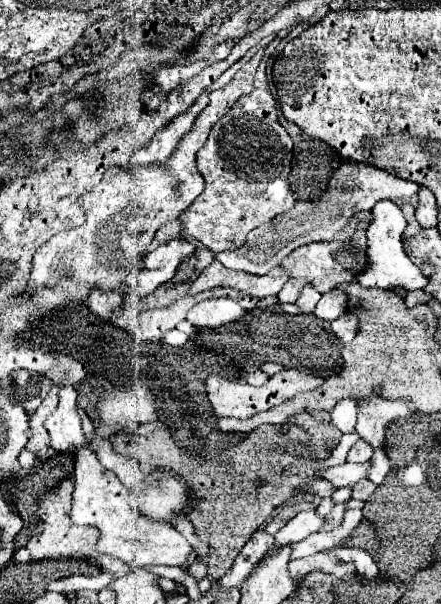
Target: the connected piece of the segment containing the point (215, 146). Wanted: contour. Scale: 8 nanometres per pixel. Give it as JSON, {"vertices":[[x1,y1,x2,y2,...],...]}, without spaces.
{"vertices":[[255,88,251,94,243,96,233,108,213,124,205,146,197,152,197,170,205,178,205,192,179,216,181,232,179,238,195,238,205,248,213,252,235,250,245,244,247,234,273,220,277,214,287,212,295,204,295,194,289,186,289,172,291,172,291,158,293,158,293,140,285,132,285,128,277,122,277,106,273,96,267,90]]}

